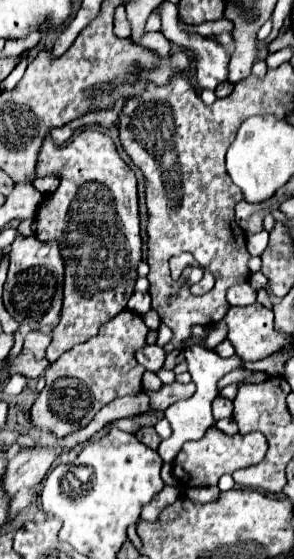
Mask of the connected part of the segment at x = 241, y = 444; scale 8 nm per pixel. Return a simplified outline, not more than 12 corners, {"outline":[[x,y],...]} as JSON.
{"outline":[[213,426],[183,444],[173,474],[185,488],[261,462],[263,434]]}

